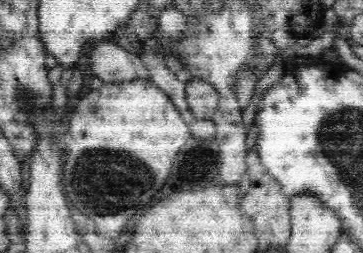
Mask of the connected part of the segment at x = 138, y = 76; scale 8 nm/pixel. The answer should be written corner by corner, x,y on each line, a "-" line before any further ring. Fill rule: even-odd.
100,42
88,54
94,75
103,82
150,81
144,60
112,43

